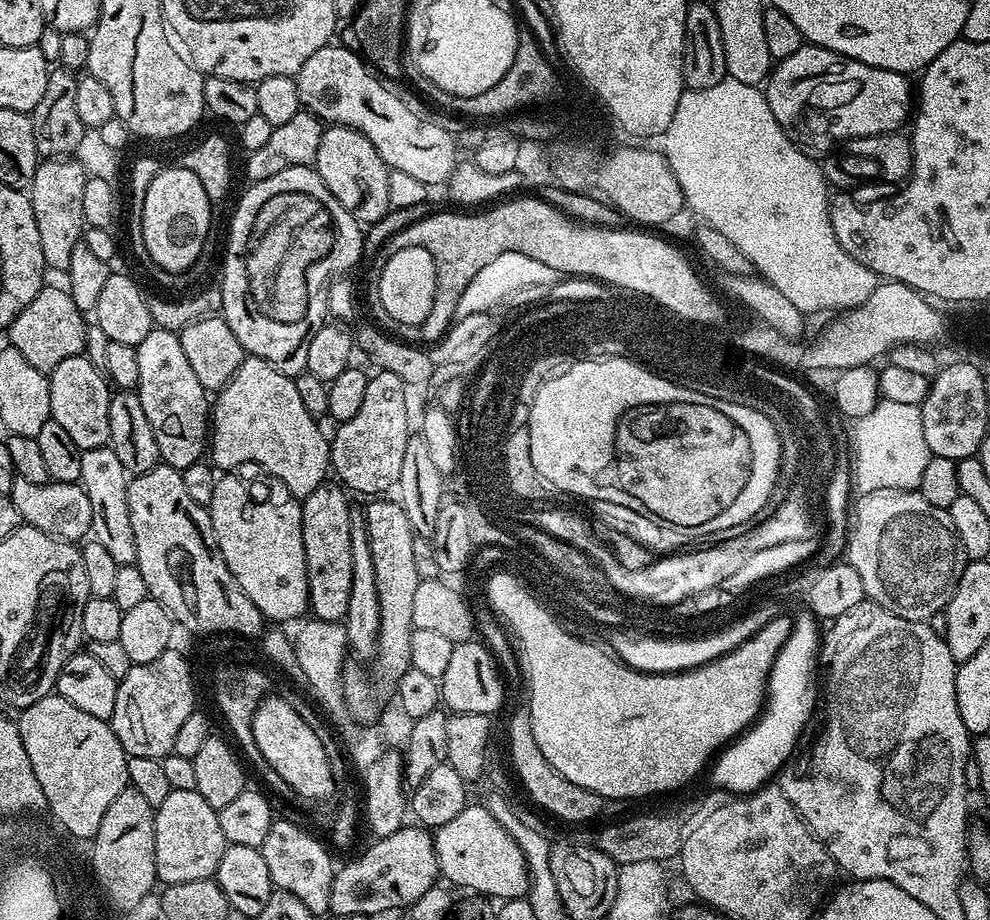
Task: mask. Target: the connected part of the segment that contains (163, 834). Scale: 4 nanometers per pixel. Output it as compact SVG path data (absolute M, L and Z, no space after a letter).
M178 790L172 791L166 802L155 809L155 813L154 858L157 881L167 886L213 879L226 847L217 809L211 808L206 798L199 796L196 791Z

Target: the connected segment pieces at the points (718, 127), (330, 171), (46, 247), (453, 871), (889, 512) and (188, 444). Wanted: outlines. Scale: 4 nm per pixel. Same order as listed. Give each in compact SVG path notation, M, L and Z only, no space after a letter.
M726 78L718 82L718 86L706 86L706 90L685 90L680 95L678 106L674 110L674 118L670 118L670 126L664 132L662 137L662 151L664 157L668 159L670 170L674 170L674 178L678 178L678 186L684 191L685 205L690 209L693 208L701 216L703 223L719 233L724 234L742 252L746 259L749 260L751 267L769 283L777 287L782 294L794 302L794 306L803 314L810 312L828 312L833 311L832 303L835 300L852 300L848 302L859 302L870 298L874 294L878 278L862 262L858 262L838 242L838 238L832 229L828 206L830 203L830 191L828 184L824 181L824 172L815 163L813 157L807 156L799 146L790 139L778 126L778 118L774 118L774 110L770 110L768 97L757 85L738 82L731 78Z
M341 124L325 127L314 167L322 182L326 182L326 190L330 190L330 194L334 194L334 198L338 198L338 202L342 202L344 209L362 226L378 222L378 218L387 214L390 169L366 134Z
M44 158L36 165L30 185L30 199L34 222L38 222L38 238L42 238L44 262L49 269L66 270L70 266L74 246L82 242L86 227L82 214L82 190L87 181L86 171L76 158Z
M469 803L462 814L435 829L434 839L440 876L448 879L449 885L457 884L460 888L469 888L469 893L500 902L527 897L530 877L526 858L502 822L498 822L483 803Z
M876 488L855 497L848 522L846 563L858 570L865 597L890 610L890 614L925 622L931 621L931 616L939 617L948 607L952 592L958 586L962 570L968 562L948 510L930 506L919 491Z
M153 327L152 332L146 334L140 344L135 345L135 349L138 354L138 382L134 390L142 398L146 419L150 421L154 438L158 442L161 461L181 470L201 463L210 444L210 396L194 375L190 361L182 350L179 335L165 328Z

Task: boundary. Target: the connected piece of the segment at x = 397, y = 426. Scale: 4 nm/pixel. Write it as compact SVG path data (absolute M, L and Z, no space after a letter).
M377 371L369 375L366 395L358 414L335 425L336 433L330 436L330 468L335 479L349 493L361 492L367 498L376 498L399 485L402 458L406 455L406 442L410 435L408 396L404 392L407 392L406 385L398 374Z

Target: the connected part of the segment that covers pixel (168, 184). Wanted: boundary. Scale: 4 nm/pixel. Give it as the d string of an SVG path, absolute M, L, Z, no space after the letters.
M179 166L161 167L156 177L150 182L141 212L142 240L150 258L164 271L187 273L192 263L200 259L203 244L210 238L208 231L212 228L212 208L214 208L214 202L206 194L206 186L198 182L198 174Z

